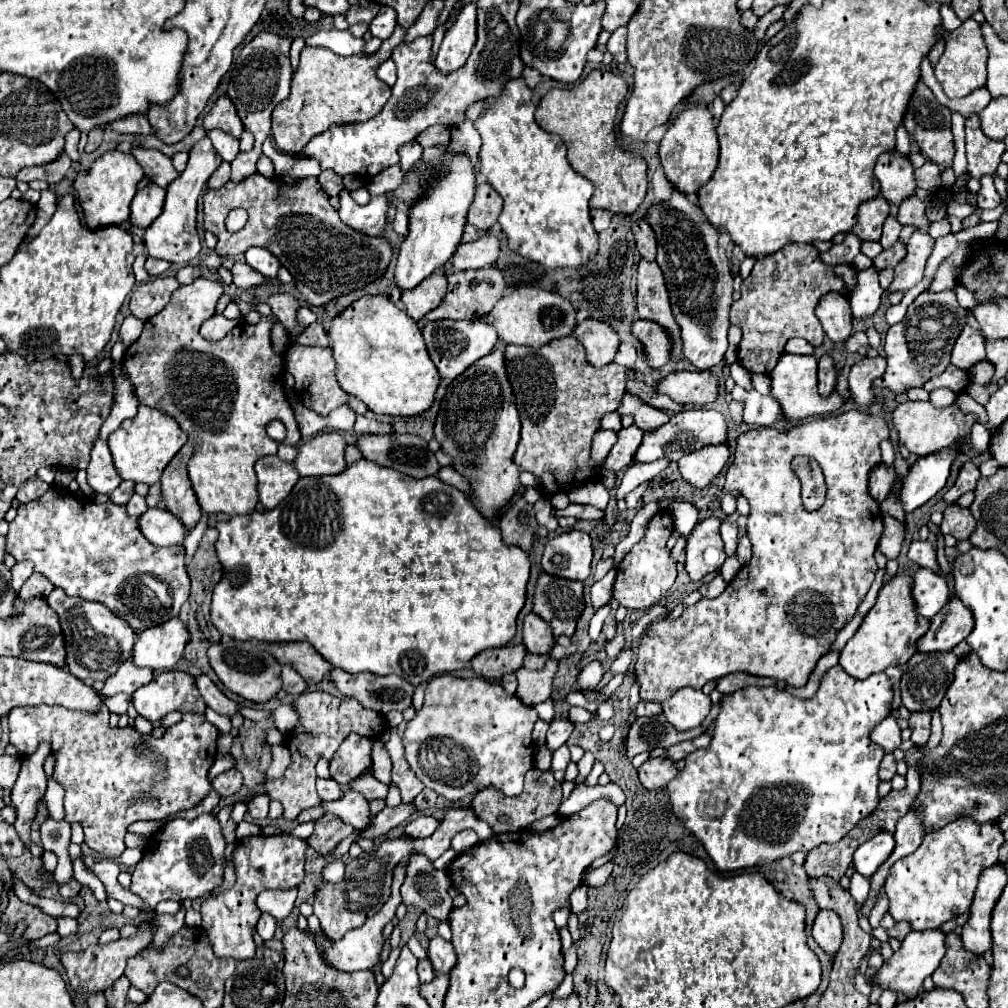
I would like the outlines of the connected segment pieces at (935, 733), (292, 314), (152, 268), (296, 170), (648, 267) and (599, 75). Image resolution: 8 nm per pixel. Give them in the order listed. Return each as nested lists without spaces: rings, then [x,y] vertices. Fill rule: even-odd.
[[[934,710],[932,712],[932,734],[930,734],[930,740],[928,740],[928,748],[930,746],[936,746],[936,742],[940,742],[940,736],[942,736],[942,724],[940,724],[940,712]]]
[[[274,294],[268,298],[266,302],[272,310],[274,310],[274,316],[286,326],[288,330],[288,336],[296,336],[304,326],[300,326],[296,322],[296,310],[298,310],[298,300],[290,294]]]
[[[148,256],[146,258],[146,272],[150,274],[150,276],[160,276],[162,272],[166,272],[168,268],[170,268],[170,264],[168,262],[164,262],[164,260],[156,260],[156,258],[152,258],[152,256]]]
[[[270,133],[263,143],[262,152],[272,160],[278,178],[284,178],[288,184],[293,184],[300,178],[320,174],[320,164],[312,162],[312,158],[295,158],[293,155],[278,154],[271,145],[271,138]]]
[[[640,260],[636,286],[638,286],[636,306],[638,306],[640,318],[654,320],[654,322],[658,322],[660,326],[664,326],[670,332],[672,342],[674,342],[672,360],[680,360],[682,358],[680,330],[678,330],[678,324],[676,324],[676,320],[672,316],[672,310],[670,310],[668,290],[666,290],[666,284],[664,284],[662,270],[658,268],[656,262]]]
[[[592,70],[586,80],[572,88],[552,88],[536,108],[536,122],[546,132],[558,134],[568,148],[570,166],[594,184],[590,208],[632,214],[646,194],[646,162],[616,144],[616,110],[628,92],[624,78],[608,70]]]

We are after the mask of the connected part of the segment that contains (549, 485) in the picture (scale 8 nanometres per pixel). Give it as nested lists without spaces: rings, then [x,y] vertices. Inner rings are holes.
[[[574,336],[558,338],[556,342],[548,342],[548,346],[540,348],[508,344],[504,350],[504,364],[522,422],[522,438],[514,454],[514,462],[520,466],[520,470],[532,472],[536,480],[542,484],[542,490],[548,494],[570,492],[572,488],[576,488],[576,484],[580,486],[594,478],[602,480],[606,488],[612,488],[616,482],[616,474],[604,470],[602,466],[590,460],[590,442],[592,434],[600,428],[602,414],[614,412],[620,404],[620,398],[626,390],[626,368],[614,362],[606,364],[604,368],[590,366],[584,358],[584,348]]]

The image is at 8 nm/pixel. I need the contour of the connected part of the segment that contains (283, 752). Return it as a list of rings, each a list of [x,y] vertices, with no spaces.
[[[272,745],[272,762],[266,771],[266,776],[277,779],[283,776],[291,761],[289,749],[284,745]]]

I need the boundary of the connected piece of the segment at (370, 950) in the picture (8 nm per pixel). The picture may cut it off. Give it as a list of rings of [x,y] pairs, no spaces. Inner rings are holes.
[[[400,866],[400,868],[394,870],[392,894],[390,894],[388,902],[380,908],[378,914],[374,914],[370,920],[366,920],[364,926],[350,930],[350,932],[348,932],[342,940],[338,940],[338,942],[328,940],[328,936],[324,934],[324,930],[314,932],[314,940],[316,940],[316,944],[324,950],[324,958],[326,958],[326,962],[328,962],[332,968],[342,970],[342,972],[356,972],[356,970],[370,970],[370,968],[378,962],[378,956],[380,956],[380,950],[382,950],[382,944],[384,944],[382,928],[384,928],[384,926],[394,918],[394,914],[396,914],[396,908],[398,908],[398,904],[400,904],[400,886],[402,886],[404,874],[406,874],[404,866]]]

